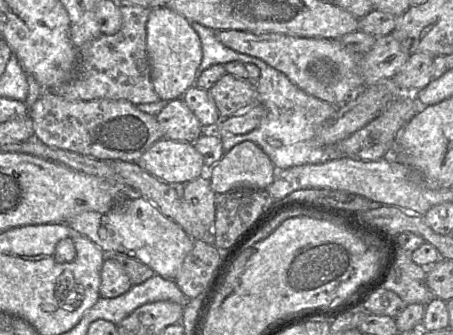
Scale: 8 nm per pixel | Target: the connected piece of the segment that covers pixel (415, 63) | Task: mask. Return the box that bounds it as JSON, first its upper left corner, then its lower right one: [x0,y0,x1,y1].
[393,53,433,92]

